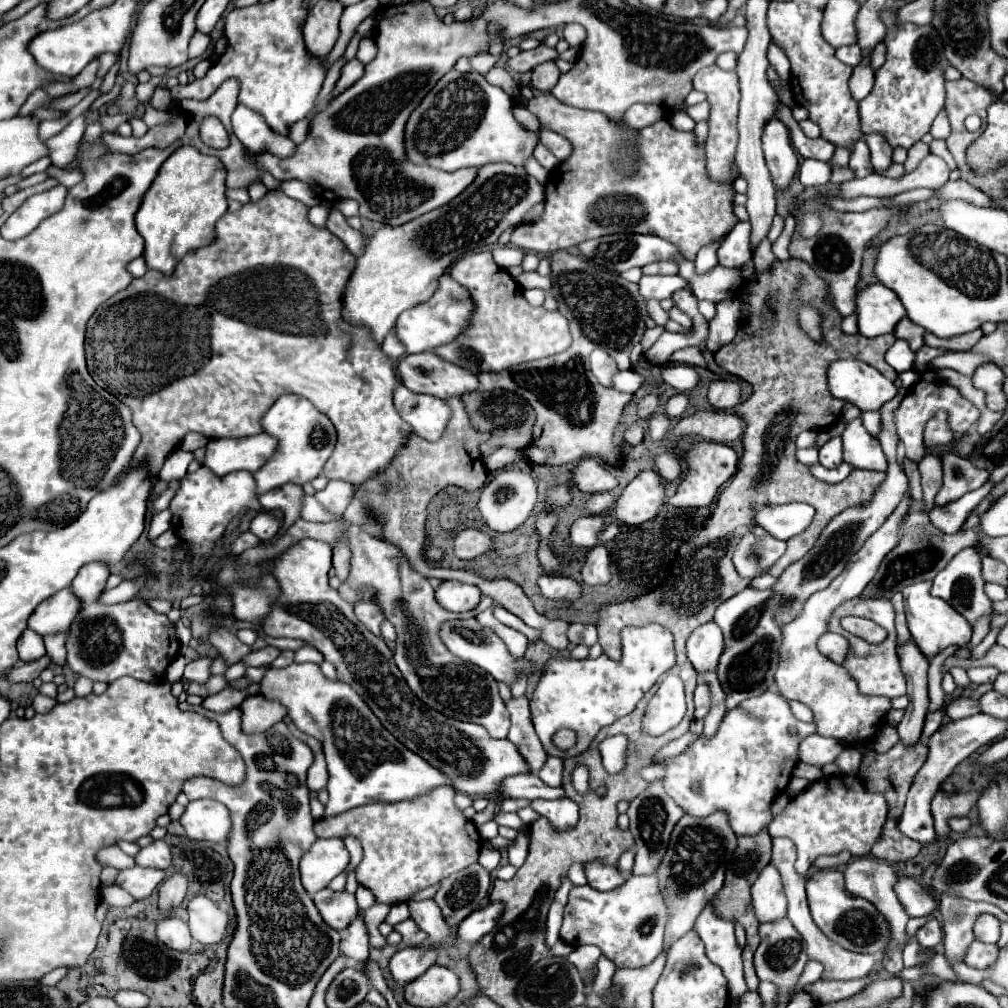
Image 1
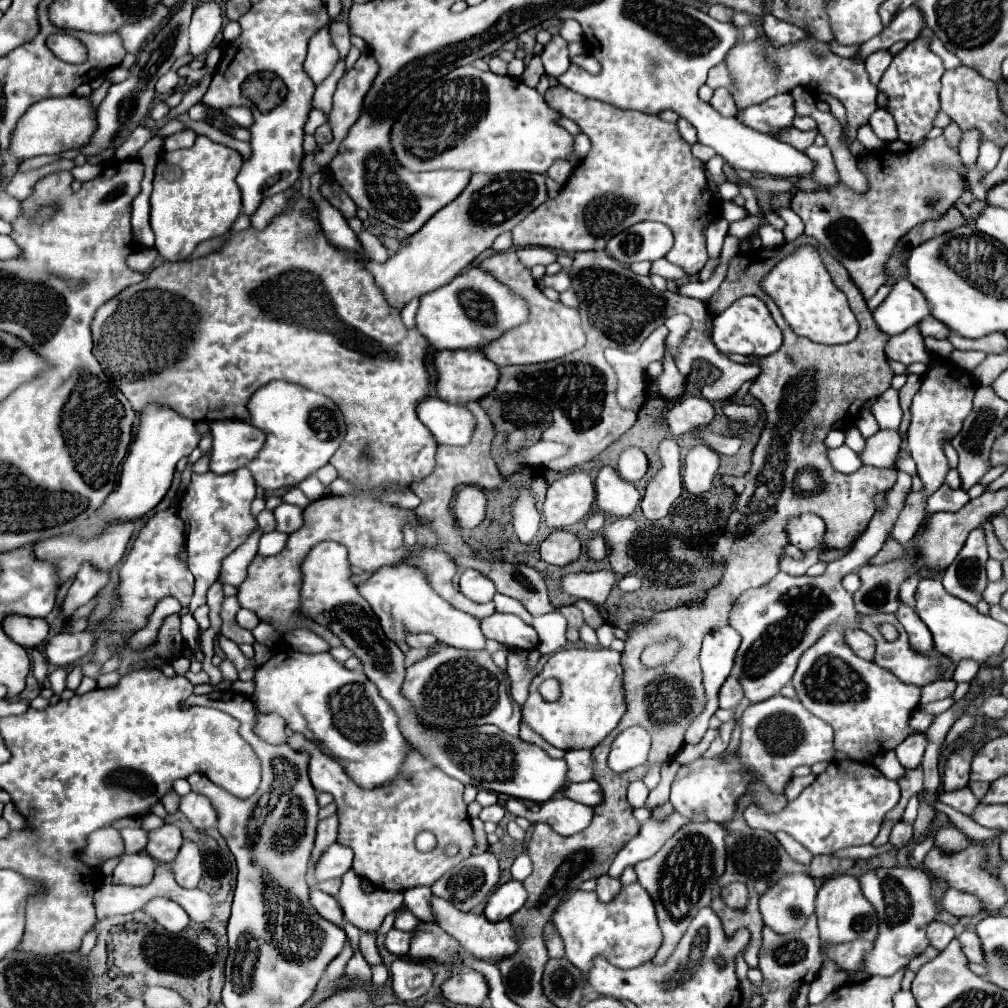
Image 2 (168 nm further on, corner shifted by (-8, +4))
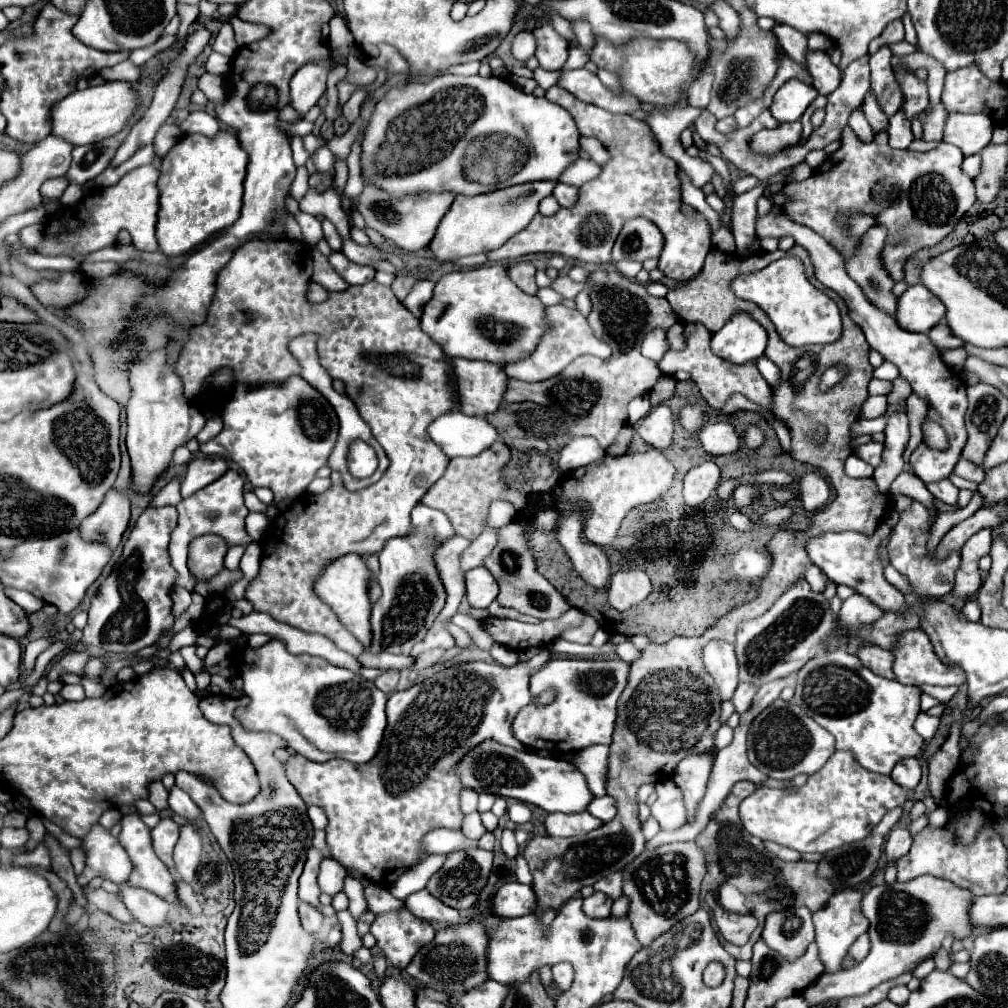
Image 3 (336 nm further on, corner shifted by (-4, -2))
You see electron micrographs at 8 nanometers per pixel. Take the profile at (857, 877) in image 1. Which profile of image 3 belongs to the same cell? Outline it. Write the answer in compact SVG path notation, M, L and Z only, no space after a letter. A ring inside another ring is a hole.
M918 876L910 882L894 882L872 886L862 898L862 912L870 920L870 954L850 970L838 970L838 974L822 974L812 986L806 986L802 996L810 1006L822 1002L840 1000L848 996L866 994L874 986L906 972L914 970L922 960L936 954L942 948L942 940L952 936L954 940L964 940L974 934L974 924L970 918L974 894L962 890L952 882L934 876Z

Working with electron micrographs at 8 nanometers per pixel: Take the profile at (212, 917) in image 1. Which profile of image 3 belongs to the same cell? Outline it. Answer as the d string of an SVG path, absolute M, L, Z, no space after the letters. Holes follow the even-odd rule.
M130 814L122 818L122 832L118 842L128 852L134 870L128 878L132 886L142 886L160 898L168 898L172 904L178 904L174 876L170 870L160 862L160 858L152 850L150 828L140 820L138 814Z

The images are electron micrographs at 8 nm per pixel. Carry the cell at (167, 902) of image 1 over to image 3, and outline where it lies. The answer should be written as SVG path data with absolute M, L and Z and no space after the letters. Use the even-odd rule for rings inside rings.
M184 824L180 828L180 840L174 850L174 862L176 862L176 874L192 882L196 868L200 864L200 852L202 852L202 838L198 830L192 824Z

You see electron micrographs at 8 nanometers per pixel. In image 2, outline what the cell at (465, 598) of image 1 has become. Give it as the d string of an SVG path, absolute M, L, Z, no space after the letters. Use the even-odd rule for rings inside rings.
M464 570L458 584L460 584L460 592L472 602L490 602L496 594L494 584L476 570Z

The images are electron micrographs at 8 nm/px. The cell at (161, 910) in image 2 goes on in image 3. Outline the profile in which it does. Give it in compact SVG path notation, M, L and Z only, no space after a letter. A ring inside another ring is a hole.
M124 882L120 886L120 896L126 904L126 908L134 914L134 918L144 926L160 926L168 920L170 904L158 898L156 894L150 894L150 890L138 890L136 886L130 886Z

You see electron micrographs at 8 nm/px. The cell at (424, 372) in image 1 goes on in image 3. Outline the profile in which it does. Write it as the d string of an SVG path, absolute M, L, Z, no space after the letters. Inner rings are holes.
M454 358L454 374L460 394L460 408L468 416L486 416L504 402L508 376L502 366Z

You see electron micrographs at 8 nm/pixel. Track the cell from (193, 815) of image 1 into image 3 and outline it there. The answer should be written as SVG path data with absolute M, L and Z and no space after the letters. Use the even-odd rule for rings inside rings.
M174 786L168 794L170 794L170 796L168 796L168 804L170 804L170 808L172 808L176 814L184 816L184 818L190 820L190 822L194 822L196 818L202 816L202 814L200 814L200 808L190 800L190 796L188 796L186 792L180 790L178 786Z

